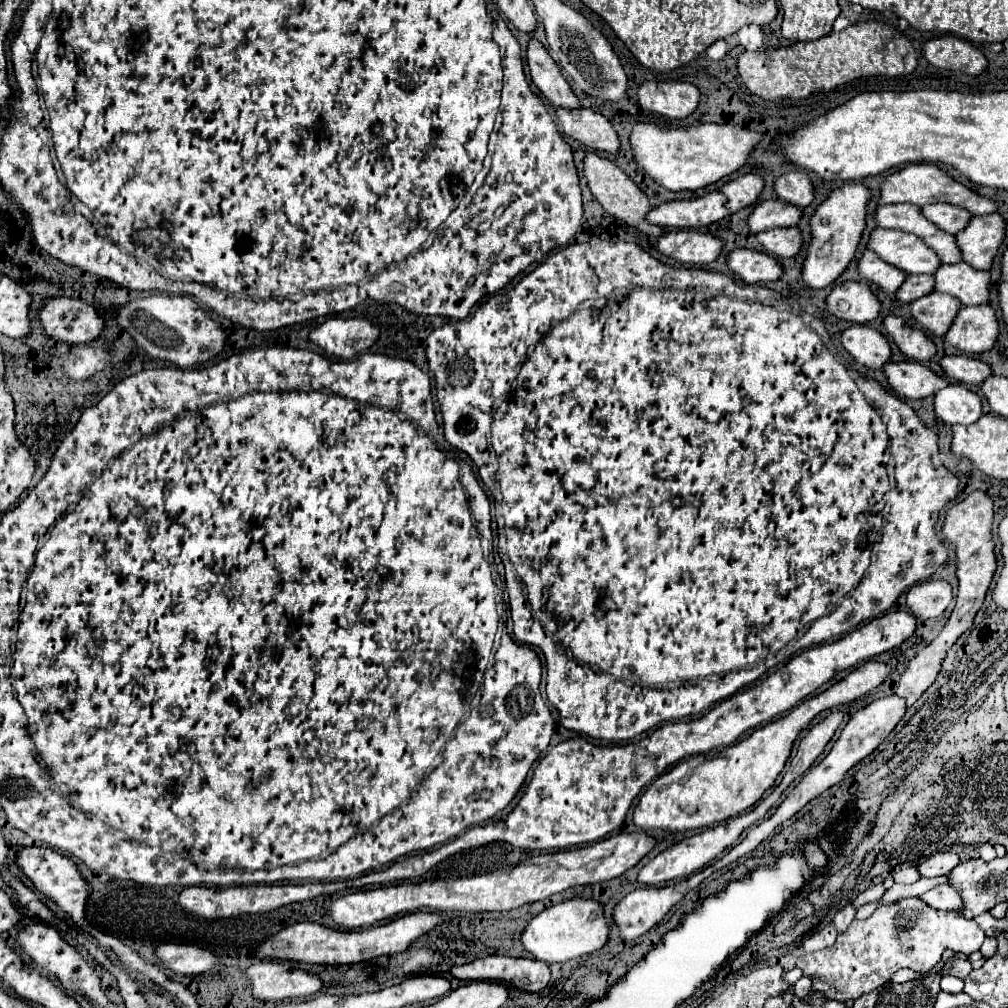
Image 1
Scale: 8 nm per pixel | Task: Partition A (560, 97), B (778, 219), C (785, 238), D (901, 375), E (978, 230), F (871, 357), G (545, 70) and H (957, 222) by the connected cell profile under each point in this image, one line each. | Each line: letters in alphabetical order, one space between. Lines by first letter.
A G
B
C
D
E
F
H

